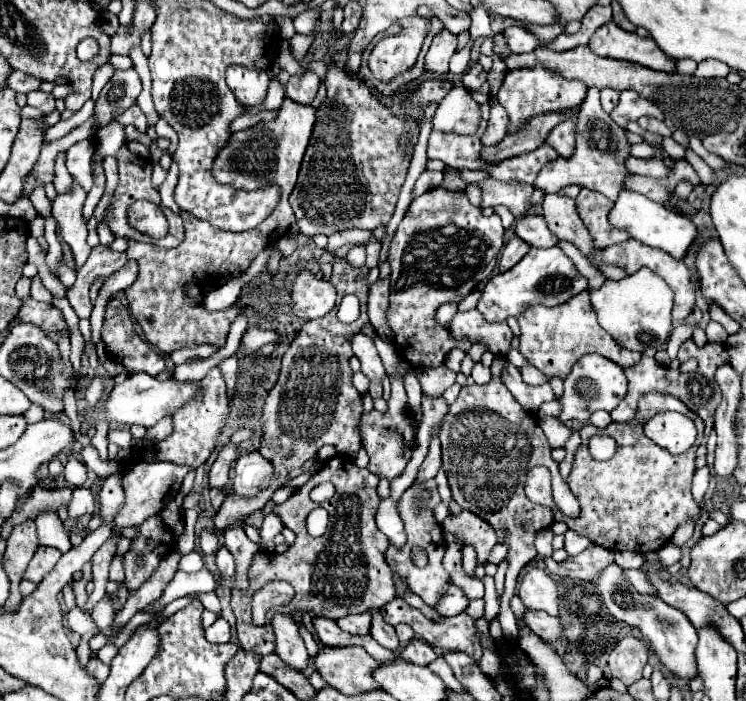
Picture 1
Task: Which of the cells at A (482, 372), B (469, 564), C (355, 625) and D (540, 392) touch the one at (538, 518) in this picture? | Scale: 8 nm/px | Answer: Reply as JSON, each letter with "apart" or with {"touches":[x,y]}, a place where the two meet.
{"A":{"touches":[488,381]},"B":"apart","C":"apart","D":{"touches":[512,393]}}

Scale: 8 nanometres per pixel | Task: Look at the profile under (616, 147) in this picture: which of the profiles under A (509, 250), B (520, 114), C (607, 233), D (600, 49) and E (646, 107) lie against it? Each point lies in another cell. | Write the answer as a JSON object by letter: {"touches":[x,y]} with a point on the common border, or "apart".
{"A":"apart","B":{"touches":[585,96]},"C":{"touches":[598,192]},"D":"apart","E":{"touches":[615,122]}}

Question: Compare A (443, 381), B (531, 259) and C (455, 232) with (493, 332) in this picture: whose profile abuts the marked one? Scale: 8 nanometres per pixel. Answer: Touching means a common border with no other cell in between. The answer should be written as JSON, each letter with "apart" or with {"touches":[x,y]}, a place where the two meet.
{"A":"apart","B":{"touches":[486,319]},"C":{"touches":[458,339]}}

